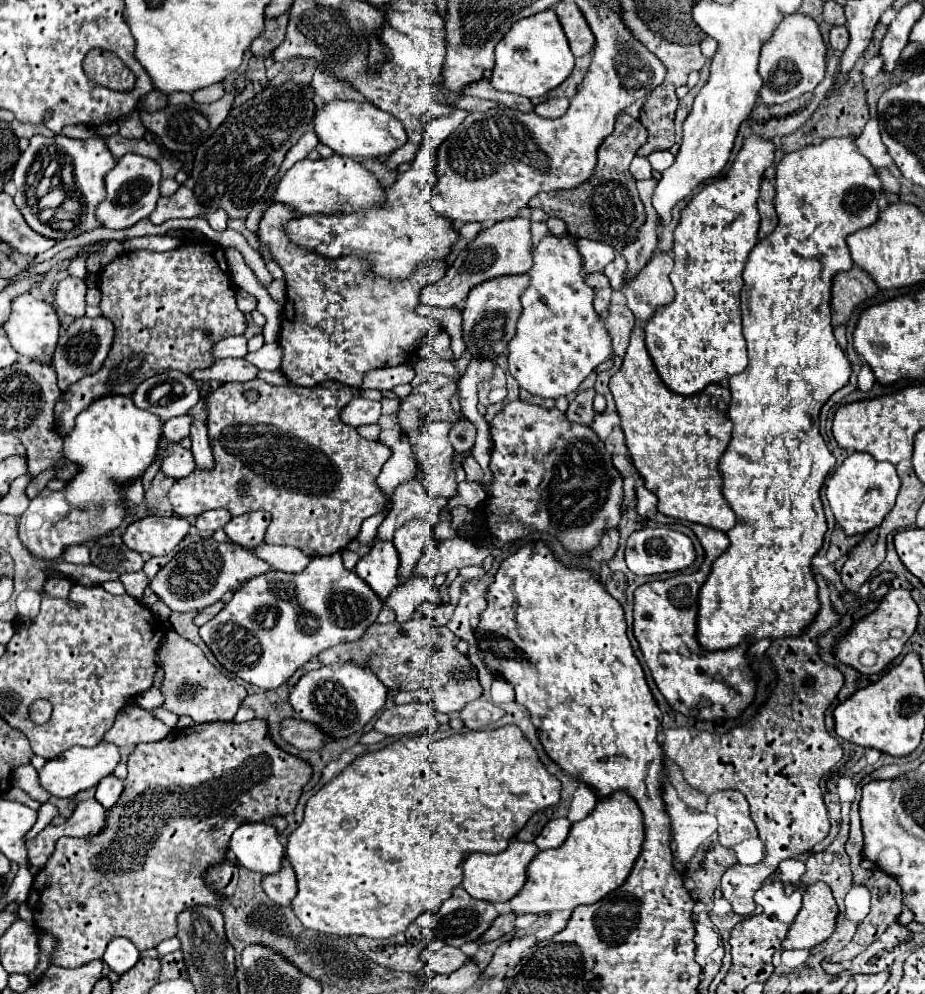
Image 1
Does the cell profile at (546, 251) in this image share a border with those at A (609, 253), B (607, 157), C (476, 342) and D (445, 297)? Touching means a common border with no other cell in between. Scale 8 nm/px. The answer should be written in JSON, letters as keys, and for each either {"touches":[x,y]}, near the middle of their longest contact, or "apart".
{"A":{"touches":[581,255]},"B":{"touches":[571,235]},"C":{"touches":[520,312]},"D":{"touches":[531,260]}}

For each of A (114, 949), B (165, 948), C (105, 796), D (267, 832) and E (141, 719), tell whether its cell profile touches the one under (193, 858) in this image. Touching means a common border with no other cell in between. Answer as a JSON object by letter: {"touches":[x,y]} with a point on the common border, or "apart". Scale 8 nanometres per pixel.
{"A":{"touches":[120,937]},"B":{"touches":[164,939]},"C":{"touches":[118,797]},"D":{"touches":[239,828]},"E":{"touches":[153,741]}}

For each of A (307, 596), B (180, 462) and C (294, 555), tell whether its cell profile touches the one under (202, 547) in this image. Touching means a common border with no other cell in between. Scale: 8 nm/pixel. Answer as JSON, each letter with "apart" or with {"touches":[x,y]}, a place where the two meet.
{"A":{"touches":[250,579]},"B":"apart","C":{"touches":[261,559]}}

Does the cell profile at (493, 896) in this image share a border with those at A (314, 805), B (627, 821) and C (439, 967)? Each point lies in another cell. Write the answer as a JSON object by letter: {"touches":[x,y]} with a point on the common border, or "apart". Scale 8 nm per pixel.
{"A":{"touches":[483,853]},"B":{"touches":[525,878]},"C":"apart"}

